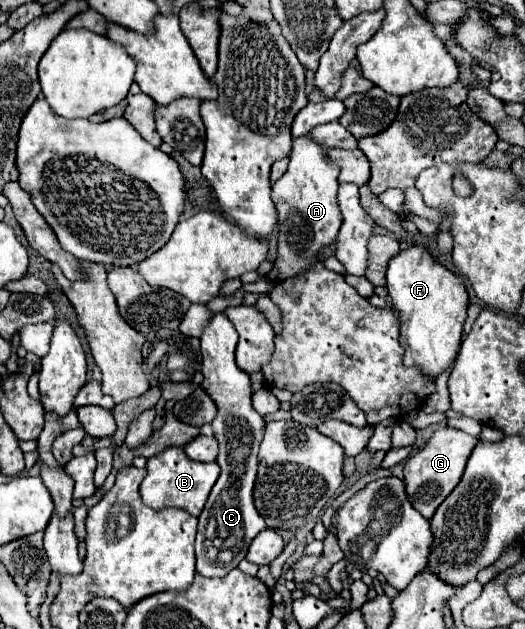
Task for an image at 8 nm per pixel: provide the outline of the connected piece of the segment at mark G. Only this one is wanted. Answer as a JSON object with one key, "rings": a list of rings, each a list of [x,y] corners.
{"rings":[[[445,426],[445,428],[435,430],[433,436],[427,440],[427,444],[415,456],[411,456],[407,460],[403,482],[405,482],[405,488],[407,488],[409,502],[421,512],[423,518],[431,518],[433,512],[437,510],[437,506],[457,486],[457,482],[463,476],[465,464],[467,464],[471,452],[473,452],[473,448],[477,446],[477,442],[479,442],[479,438],[475,438],[475,436],[471,436],[463,430]]]}

